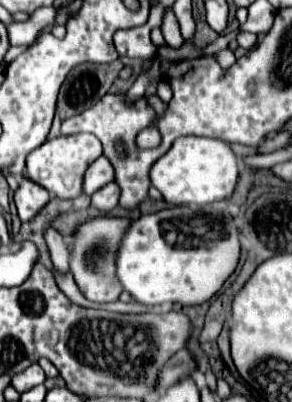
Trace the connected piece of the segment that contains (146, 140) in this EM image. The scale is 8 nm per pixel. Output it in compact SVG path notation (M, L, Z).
M149 127L141 131L137 136L137 145L140 148L154 148L161 141L161 135L156 127Z

